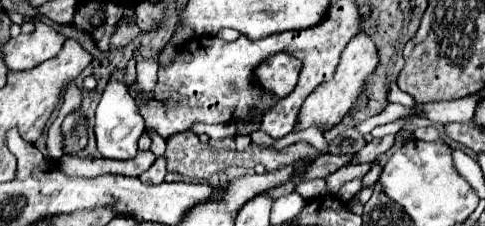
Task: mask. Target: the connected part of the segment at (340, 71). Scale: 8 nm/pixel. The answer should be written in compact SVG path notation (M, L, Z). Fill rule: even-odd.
M355 35L347 47L341 53L341 61L335 69L335 75L331 81L323 81L315 91L311 91L307 95L307 99L303 101L301 109L299 109L299 117L297 123L293 127L293 131L303 131L307 127L323 127L323 129L331 129L335 127L343 115L351 109L351 105L357 101L357 95L363 89L363 83L373 75L375 67L377 67L377 53L375 53L375 45L367 35Z

